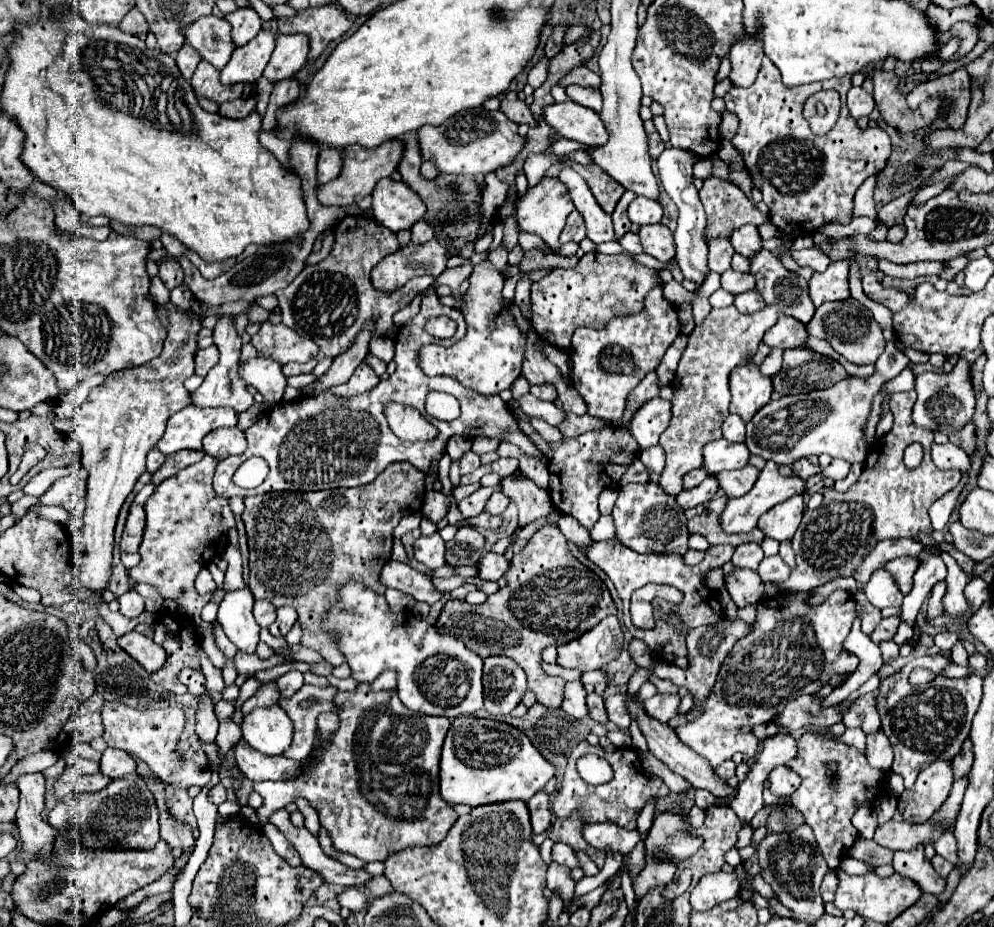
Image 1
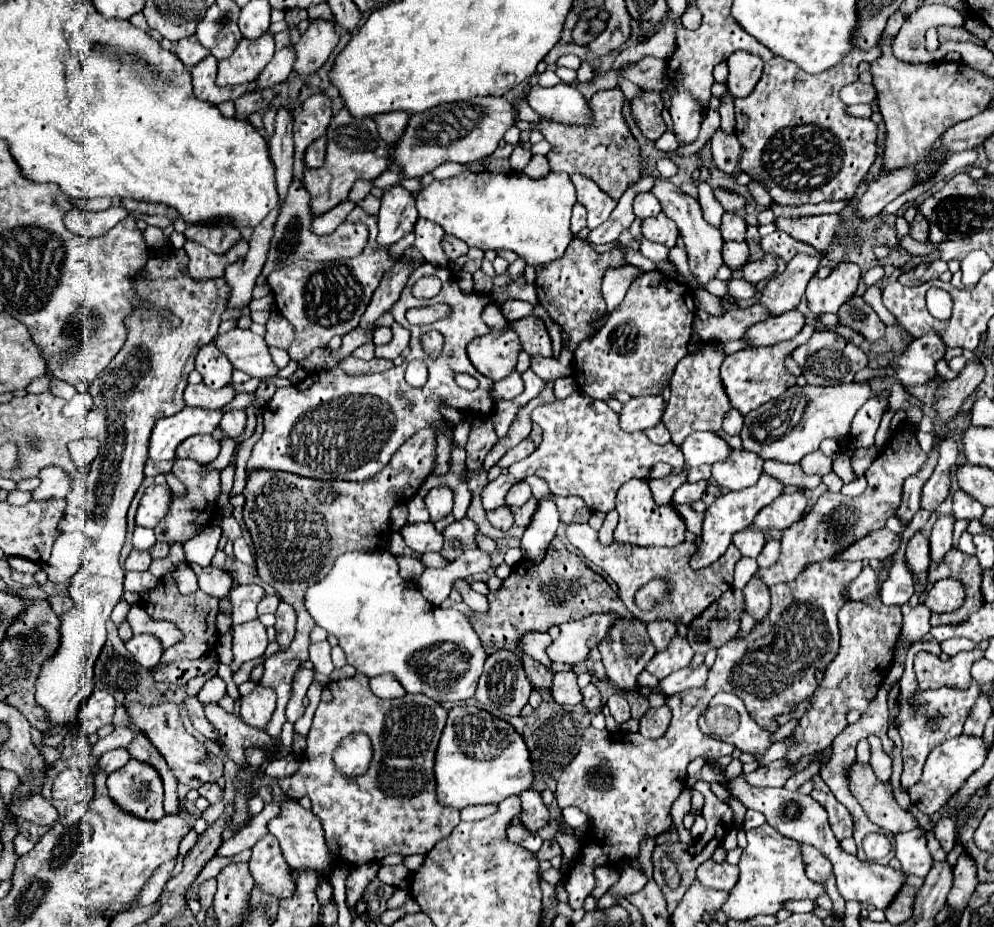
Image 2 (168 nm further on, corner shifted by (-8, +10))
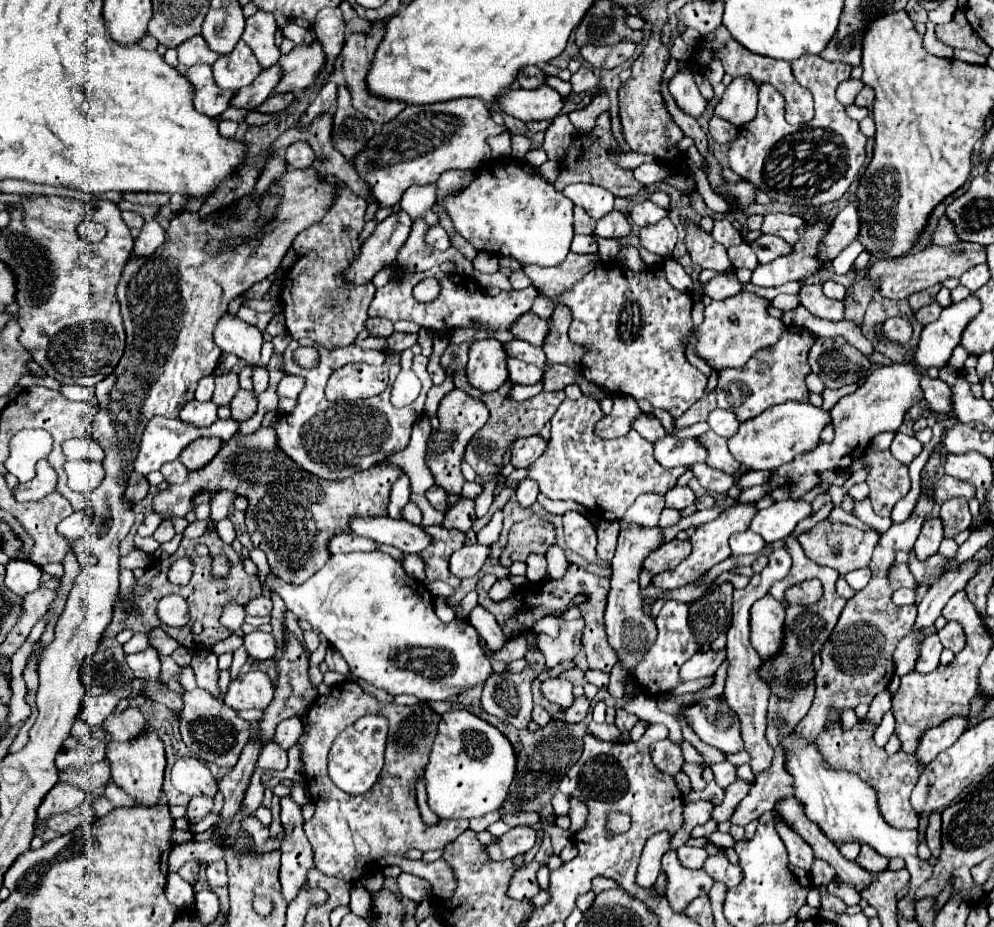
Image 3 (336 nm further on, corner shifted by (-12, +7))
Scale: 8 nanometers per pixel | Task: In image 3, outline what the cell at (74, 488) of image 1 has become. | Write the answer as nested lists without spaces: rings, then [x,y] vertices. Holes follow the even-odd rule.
[[[42,459],[36,465],[36,477],[24,485],[18,485],[16,501],[44,499],[46,495],[56,491],[56,483],[58,483],[58,473],[50,467],[50,463],[46,459]]]

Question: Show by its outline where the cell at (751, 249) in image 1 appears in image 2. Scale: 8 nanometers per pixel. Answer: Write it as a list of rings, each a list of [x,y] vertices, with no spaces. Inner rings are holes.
[[[726,212],[722,216],[722,224],[720,224],[720,234],[724,240],[736,240],[742,242],[744,234],[746,234],[746,220],[734,212]]]

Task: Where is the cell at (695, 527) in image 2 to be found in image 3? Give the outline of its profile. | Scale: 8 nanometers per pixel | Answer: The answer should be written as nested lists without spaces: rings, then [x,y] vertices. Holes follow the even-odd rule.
[[[664,509],[660,515],[660,527],[664,527],[664,529],[674,527],[680,523],[680,519],[682,519],[682,515],[678,509]]]

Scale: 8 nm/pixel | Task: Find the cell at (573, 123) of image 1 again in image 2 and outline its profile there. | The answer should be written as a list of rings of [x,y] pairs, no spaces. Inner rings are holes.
[[[556,84],[552,88],[530,88],[526,102],[542,118],[550,118],[562,124],[588,124],[590,108],[586,98],[568,84]]]

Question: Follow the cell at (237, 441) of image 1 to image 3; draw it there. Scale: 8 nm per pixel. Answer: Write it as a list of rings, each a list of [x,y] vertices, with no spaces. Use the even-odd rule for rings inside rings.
[[[238,391],[230,403],[230,409],[232,409],[232,417],[238,419],[238,423],[248,421],[256,413],[256,397],[246,391]]]

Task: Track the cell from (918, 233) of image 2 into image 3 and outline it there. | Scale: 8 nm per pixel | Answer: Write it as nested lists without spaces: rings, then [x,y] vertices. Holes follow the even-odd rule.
[[[942,217],[938,221],[938,227],[936,227],[934,235],[932,235],[932,243],[934,245],[952,245],[956,241],[958,241],[958,237],[954,233],[954,225],[950,223],[948,217]]]

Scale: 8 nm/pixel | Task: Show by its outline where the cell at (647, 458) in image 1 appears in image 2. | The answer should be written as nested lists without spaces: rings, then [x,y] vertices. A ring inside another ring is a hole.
[[[662,422],[656,424],[654,428],[644,430],[644,434],[646,434],[654,444],[668,444],[668,442],[670,442],[670,432],[662,426]]]

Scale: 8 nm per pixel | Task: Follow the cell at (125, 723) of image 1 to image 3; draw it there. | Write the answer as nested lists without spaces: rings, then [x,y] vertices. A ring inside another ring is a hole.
[[[182,755],[172,767],[172,785],[190,797],[194,795],[210,795],[218,793],[218,781],[210,773],[204,761],[194,755]]]

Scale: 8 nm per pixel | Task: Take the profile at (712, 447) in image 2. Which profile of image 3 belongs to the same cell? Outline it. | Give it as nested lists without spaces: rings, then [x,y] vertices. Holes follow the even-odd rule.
[[[668,433],[654,445],[654,457],[662,467],[692,467],[694,463],[706,461],[706,449],[698,443],[698,437],[678,439]]]

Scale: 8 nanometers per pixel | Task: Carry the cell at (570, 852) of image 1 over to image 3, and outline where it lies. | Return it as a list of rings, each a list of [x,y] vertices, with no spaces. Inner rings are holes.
[[[532,861],[528,867],[522,867],[516,871],[512,883],[510,883],[510,889],[508,889],[508,895],[514,897],[514,899],[524,899],[524,897],[534,897],[540,889],[534,889],[534,873],[540,869],[542,863],[538,861]]]

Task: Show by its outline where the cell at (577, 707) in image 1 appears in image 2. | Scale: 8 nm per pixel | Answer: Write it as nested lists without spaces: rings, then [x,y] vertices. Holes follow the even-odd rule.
[[[558,672],[558,674],[554,674],[552,698],[562,706],[566,706],[566,704],[574,706],[574,704],[582,702],[582,694],[580,694],[580,688],[576,684],[576,674],[574,672]]]

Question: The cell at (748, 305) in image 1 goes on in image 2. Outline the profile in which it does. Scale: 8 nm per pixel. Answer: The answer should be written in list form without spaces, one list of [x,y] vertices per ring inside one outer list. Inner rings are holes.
[[[730,278],[726,282],[728,286],[728,292],[734,296],[734,298],[752,298],[756,294],[756,286],[742,280],[742,278]]]

